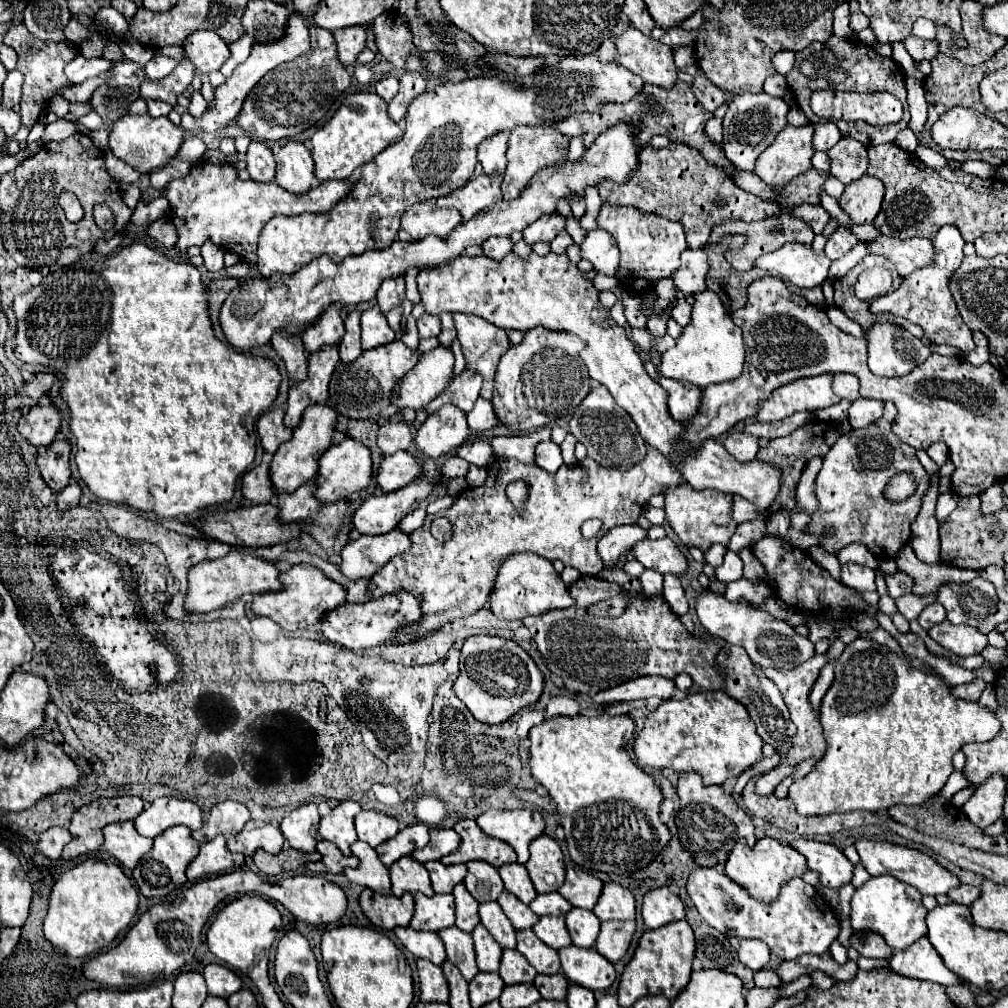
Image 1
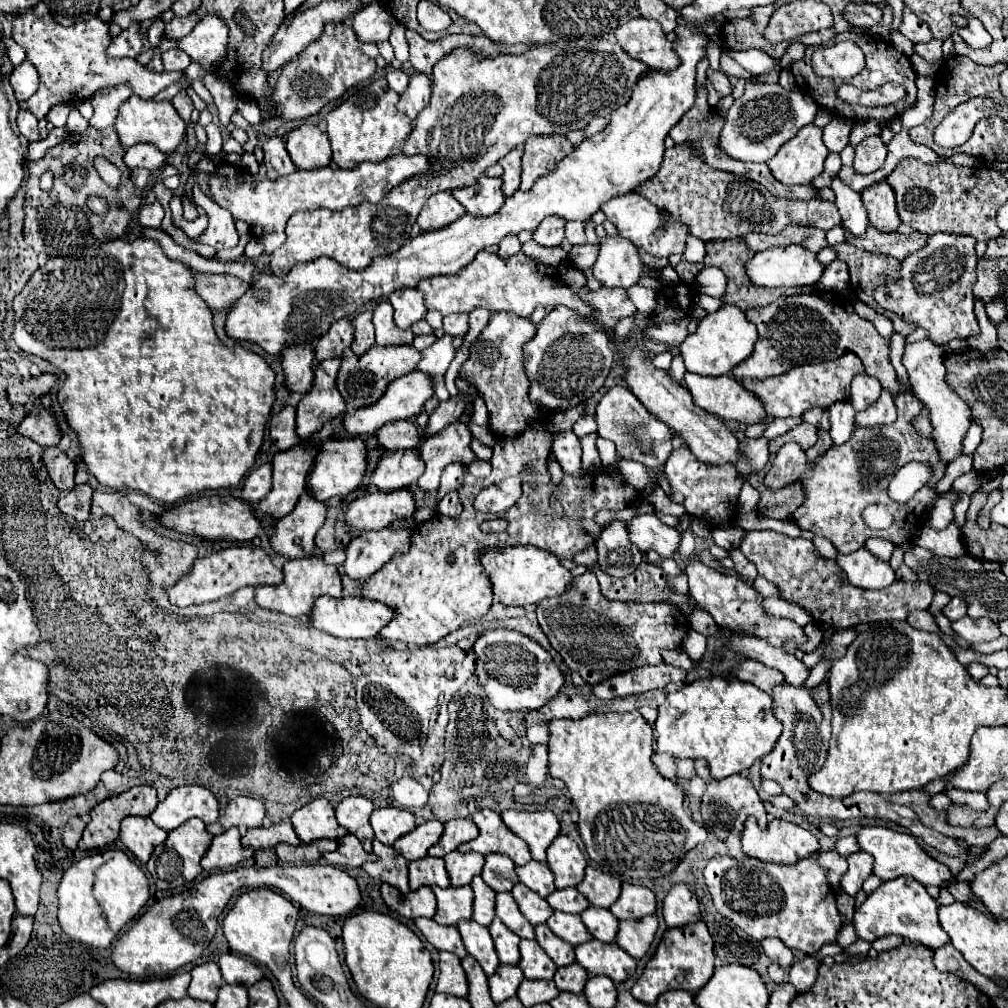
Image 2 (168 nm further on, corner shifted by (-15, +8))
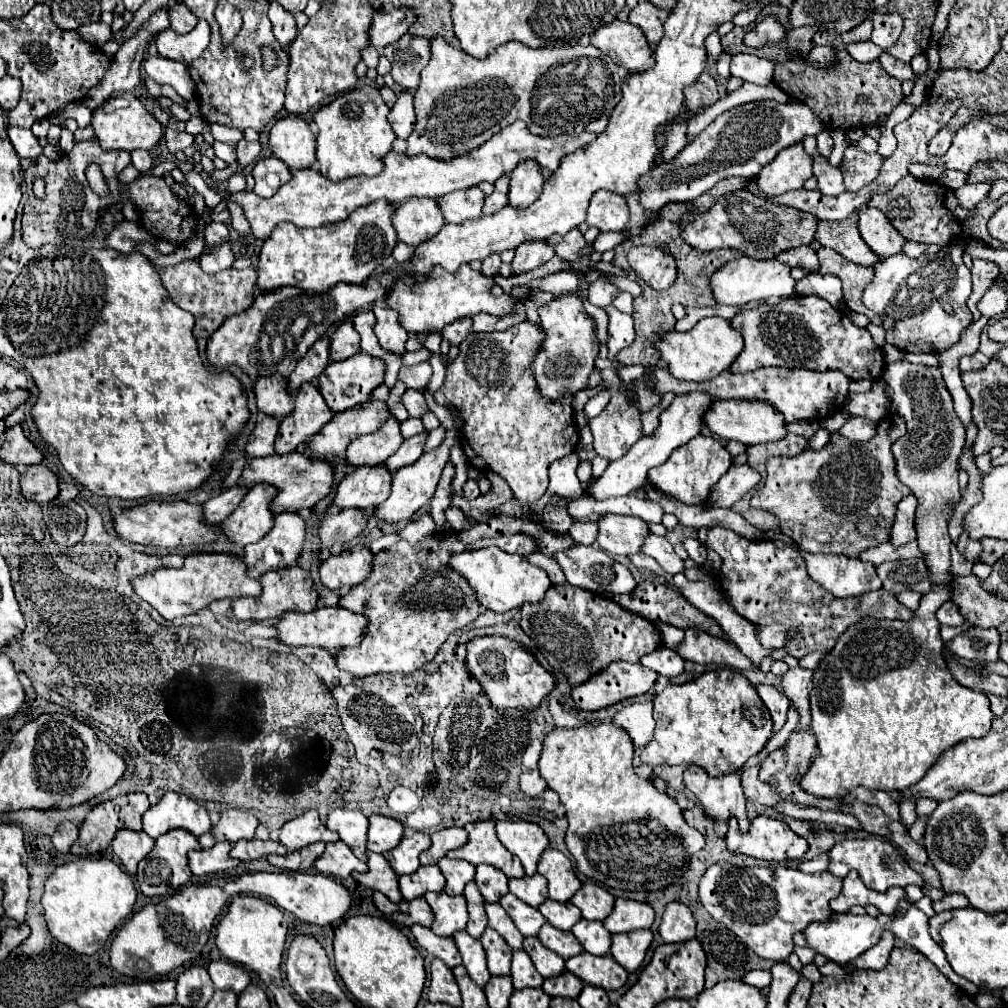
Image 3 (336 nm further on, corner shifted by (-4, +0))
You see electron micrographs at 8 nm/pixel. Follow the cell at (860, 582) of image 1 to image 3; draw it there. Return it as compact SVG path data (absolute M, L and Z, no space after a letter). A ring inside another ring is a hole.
M803 551L799 555L805 559L809 577L833 597L853 597L881 589L881 579L871 563L845 555L811 555Z

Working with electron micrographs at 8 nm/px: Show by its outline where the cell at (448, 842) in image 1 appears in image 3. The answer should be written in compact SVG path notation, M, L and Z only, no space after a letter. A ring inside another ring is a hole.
M461 827L441 829L431 835L431 847L421 853L421 865L437 865L441 857L445 857L447 851L459 849L467 843L467 831Z

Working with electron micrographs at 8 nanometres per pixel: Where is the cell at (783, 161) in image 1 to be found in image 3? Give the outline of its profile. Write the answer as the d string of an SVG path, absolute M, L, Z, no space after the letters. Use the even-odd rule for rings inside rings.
M793 145L793 149L783 149L769 165L757 175L757 187L765 197L777 197L787 191L801 189L803 183L813 177L811 161L803 145Z

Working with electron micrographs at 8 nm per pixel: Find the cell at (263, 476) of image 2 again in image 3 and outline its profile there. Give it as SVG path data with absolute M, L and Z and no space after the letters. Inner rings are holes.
M231 487L219 493L217 497L209 499L207 503L203 503L203 521L207 525L219 525L225 517L229 517L229 513L233 513L233 509L241 503L245 495L247 495L247 489Z

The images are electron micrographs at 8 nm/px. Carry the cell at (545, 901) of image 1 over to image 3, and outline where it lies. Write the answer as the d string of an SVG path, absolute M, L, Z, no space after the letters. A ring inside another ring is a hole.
M547 899L539 911L545 915L545 919L557 927L557 929L563 929L563 931L569 931L579 919L581 919L581 913L579 909L573 905L573 903L559 903L559 901L553 901L553 899Z

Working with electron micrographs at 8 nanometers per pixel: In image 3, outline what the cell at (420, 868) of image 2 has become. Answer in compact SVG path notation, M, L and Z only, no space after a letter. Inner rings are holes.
M437 865L419 867L411 875L401 875L399 885L401 885L401 893L405 899L417 899L429 891L435 891L435 893L443 891L445 877Z

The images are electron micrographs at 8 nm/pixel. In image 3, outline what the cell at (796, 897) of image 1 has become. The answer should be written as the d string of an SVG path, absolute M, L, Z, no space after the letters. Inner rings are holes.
M717 863L707 867L699 883L699 899L709 915L741 937L759 957L787 961L793 935L813 921L831 917L829 901L841 893L843 881L831 873L801 873L793 867L733 867Z

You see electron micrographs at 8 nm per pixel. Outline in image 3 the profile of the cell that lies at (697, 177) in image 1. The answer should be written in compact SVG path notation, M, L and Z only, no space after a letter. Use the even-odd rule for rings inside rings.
M735 191L721 197L709 213L693 215L693 221L683 223L681 237L699 251L711 249L741 249L751 259L773 259L777 253L809 245L815 239L815 217L785 205L769 203L749 191Z

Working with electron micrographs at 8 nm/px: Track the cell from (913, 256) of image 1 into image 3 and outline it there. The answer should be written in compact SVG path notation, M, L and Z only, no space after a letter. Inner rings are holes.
M853 215L843 221L819 219L815 239L823 247L833 249L835 253L843 255L845 259L849 259L857 265L875 265L879 261L877 255L861 239L859 229L857 229L857 219L853 219Z

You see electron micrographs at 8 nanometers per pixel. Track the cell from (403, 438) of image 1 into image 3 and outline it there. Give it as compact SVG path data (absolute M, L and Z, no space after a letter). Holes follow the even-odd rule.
M389 417L375 433L361 435L351 441L347 447L345 459L353 467L361 465L381 465L387 457L391 457L403 443L399 421L395 417Z

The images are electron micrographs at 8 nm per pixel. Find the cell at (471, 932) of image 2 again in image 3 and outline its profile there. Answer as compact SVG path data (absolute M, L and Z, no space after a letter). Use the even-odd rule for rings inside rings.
M457 931L453 935L457 947L459 947L459 953L463 957L463 965L469 973L469 977L479 985L479 987L485 987L487 981L491 979L491 973L487 969L487 959L485 959L485 949L481 945L479 939L473 939L467 931Z

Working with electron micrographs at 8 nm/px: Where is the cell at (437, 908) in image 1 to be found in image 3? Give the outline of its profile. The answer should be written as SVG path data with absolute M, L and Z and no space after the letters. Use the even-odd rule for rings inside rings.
M425 893L429 907L435 913L435 921L431 925L435 935L451 937L457 931L463 931L467 925L467 903L463 895L451 897L447 893Z

